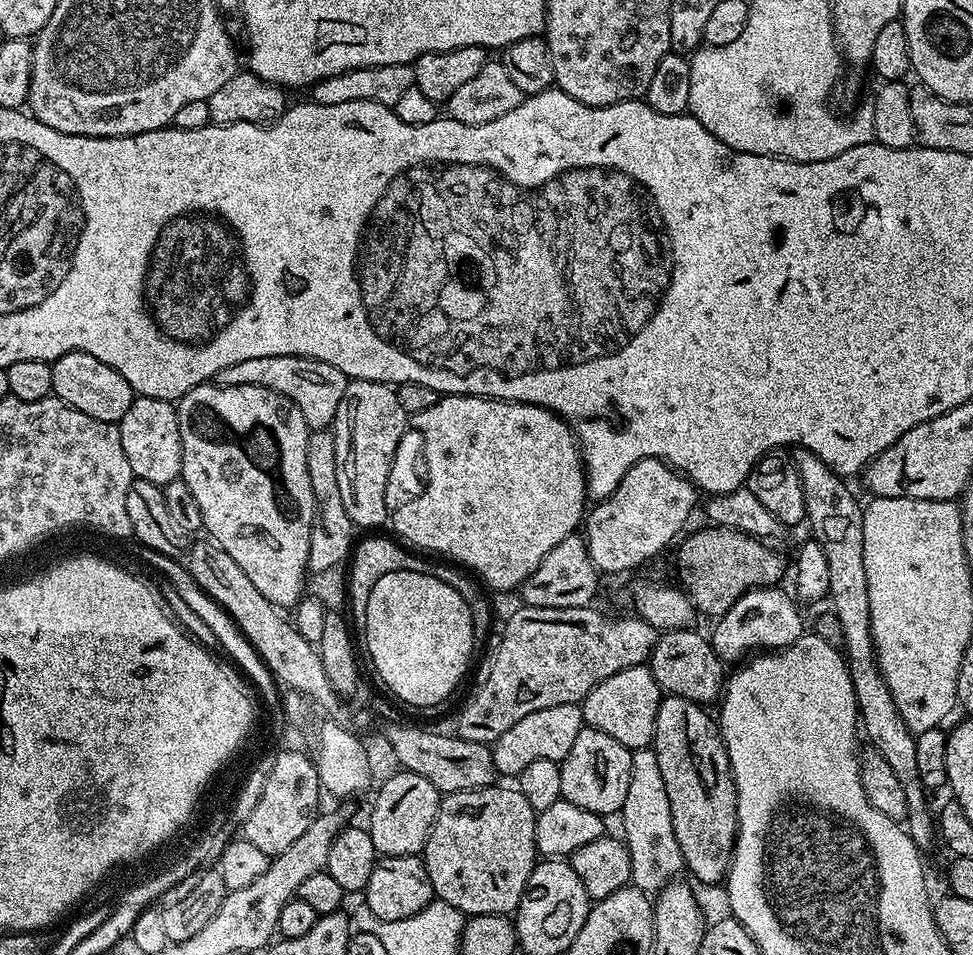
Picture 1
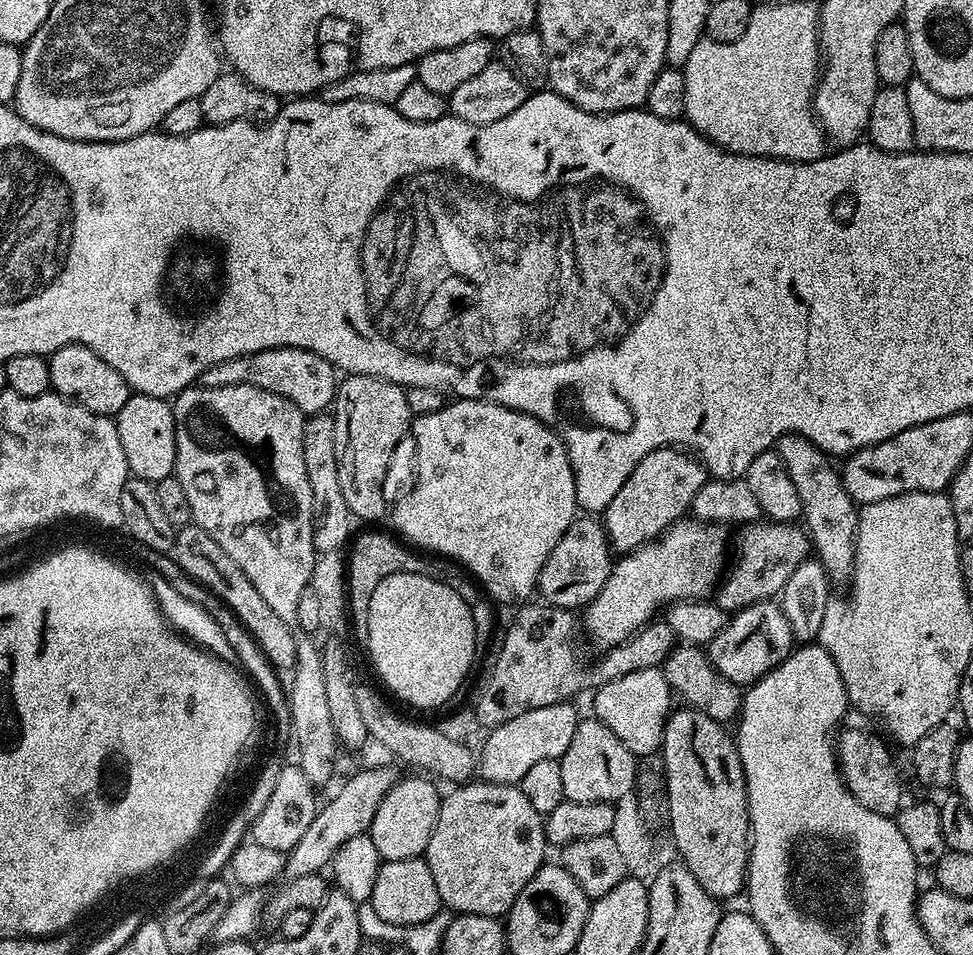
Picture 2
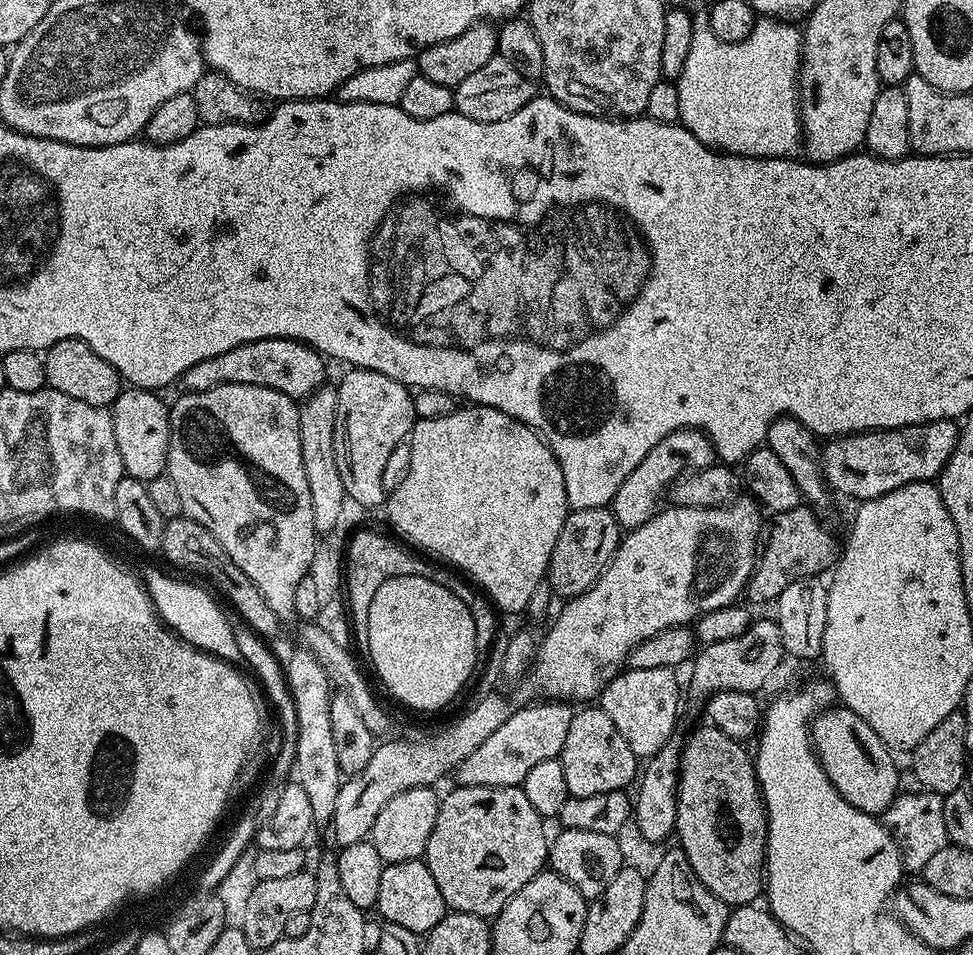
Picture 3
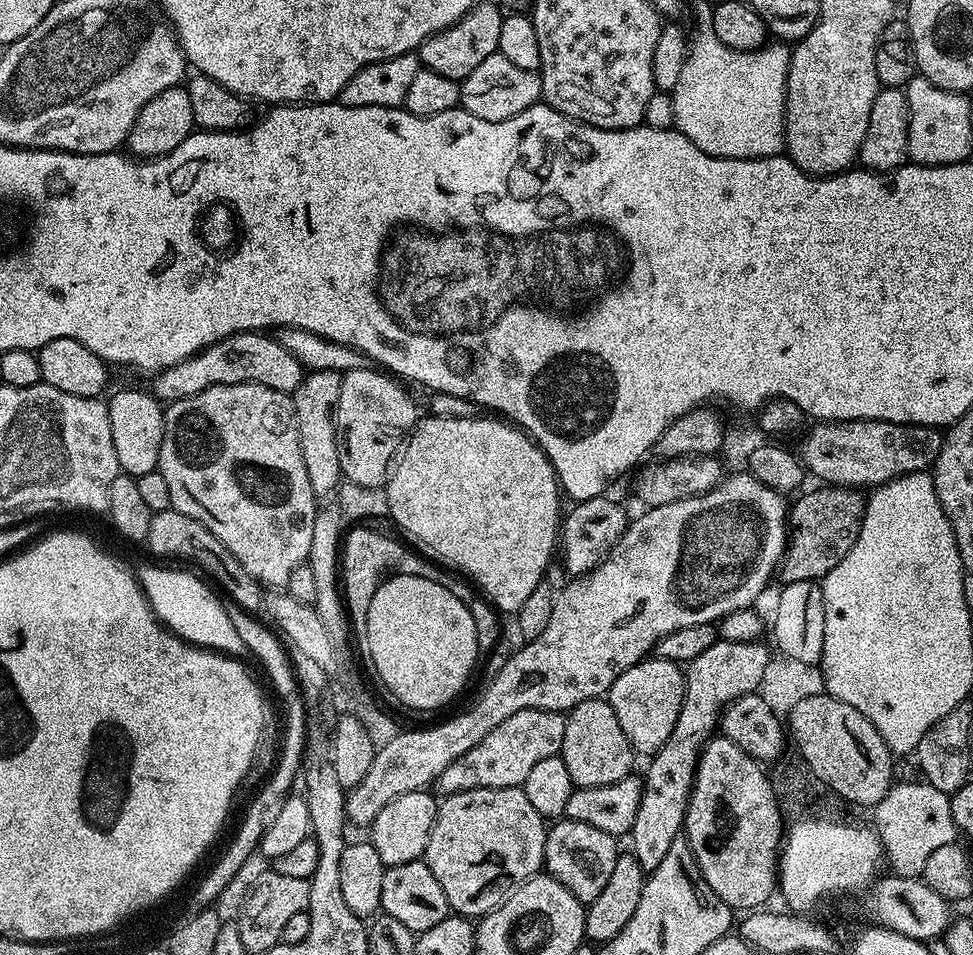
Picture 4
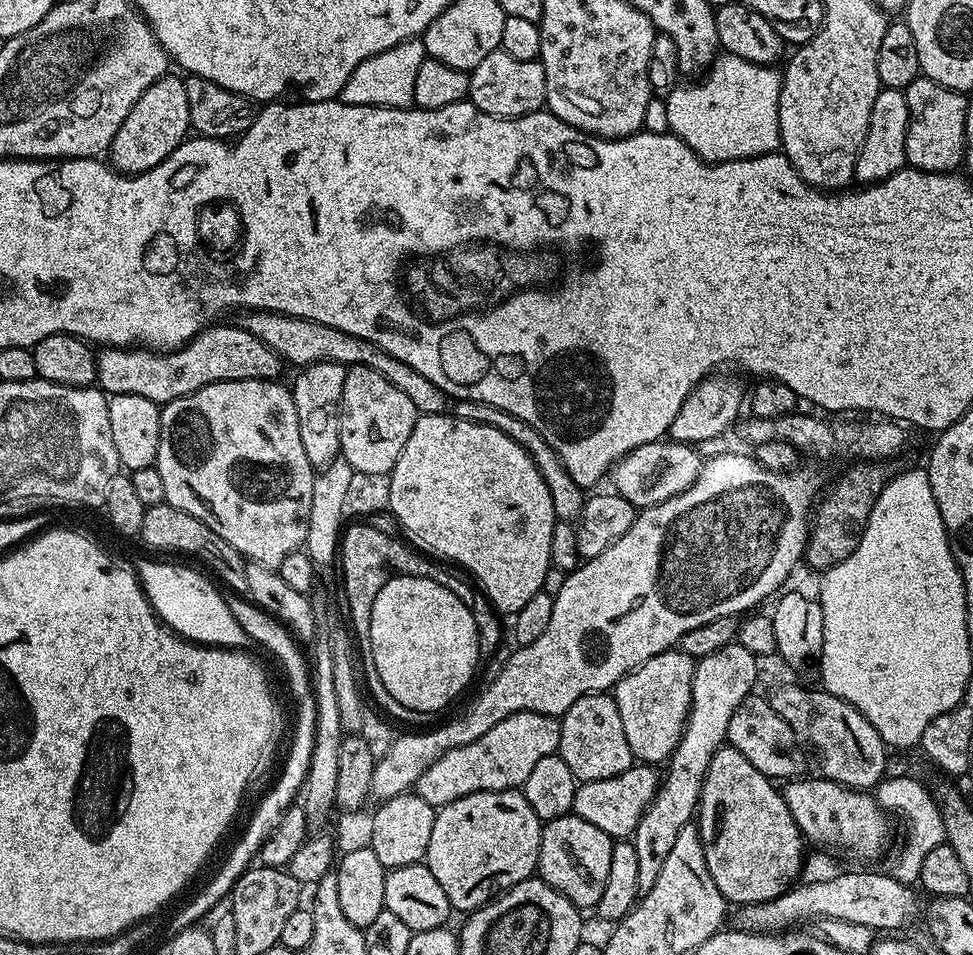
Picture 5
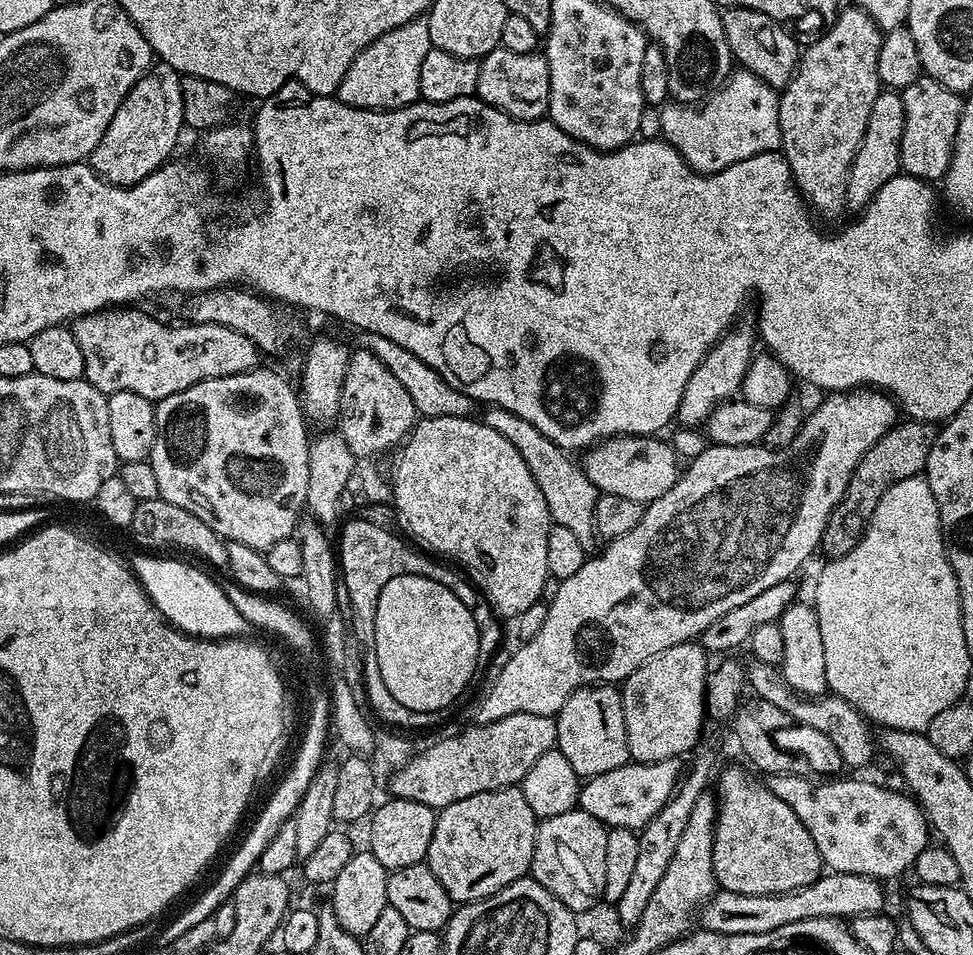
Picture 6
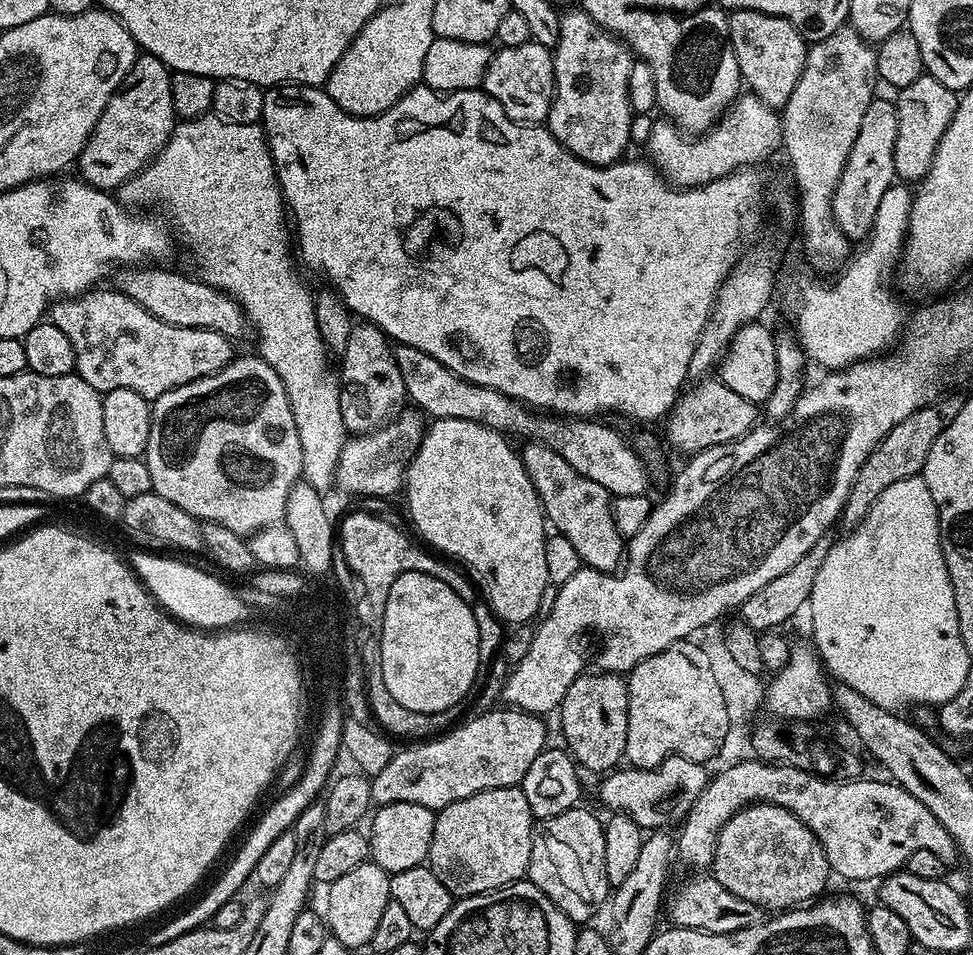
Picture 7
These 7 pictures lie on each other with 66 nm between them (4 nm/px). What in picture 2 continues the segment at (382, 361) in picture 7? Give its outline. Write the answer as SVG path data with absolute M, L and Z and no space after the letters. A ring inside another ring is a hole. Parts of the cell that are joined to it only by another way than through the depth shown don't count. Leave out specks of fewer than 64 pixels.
M345 375L339 381L334 401L334 454L338 454L338 482L349 513L357 521L376 520L384 512L384 483L392 464L392 451L403 436L407 437L414 417L406 402L406 391L377 376Z

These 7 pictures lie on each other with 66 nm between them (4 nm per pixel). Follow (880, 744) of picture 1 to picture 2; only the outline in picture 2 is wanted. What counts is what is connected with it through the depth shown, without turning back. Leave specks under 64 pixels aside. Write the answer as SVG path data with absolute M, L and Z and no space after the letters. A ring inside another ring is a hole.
M786 435L776 441L774 451L782 458L786 474L790 474L790 482L794 482L798 489L798 498L802 498L802 524L829 581L833 585L851 585L856 561L856 527L860 518L858 505L846 490L843 475L832 469L833 461L828 453L814 446L814 442L805 436Z

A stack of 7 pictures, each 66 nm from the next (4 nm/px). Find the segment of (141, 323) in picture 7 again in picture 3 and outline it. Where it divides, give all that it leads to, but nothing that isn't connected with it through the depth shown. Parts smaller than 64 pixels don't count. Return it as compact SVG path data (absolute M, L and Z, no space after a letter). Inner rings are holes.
M262 338L258 342L234 346L234 350L226 350L226 354L217 354L214 358L206 358L206 362L190 366L182 377L182 388L184 392L201 392L223 384L249 384L266 386L303 402L325 383L324 364L325 357L301 340Z

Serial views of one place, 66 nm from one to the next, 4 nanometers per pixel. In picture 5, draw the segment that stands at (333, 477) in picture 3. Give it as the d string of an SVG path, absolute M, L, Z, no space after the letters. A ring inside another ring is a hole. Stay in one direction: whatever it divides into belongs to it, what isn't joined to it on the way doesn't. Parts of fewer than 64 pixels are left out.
M307 364L295 373L296 381L290 384L302 450L306 450L313 469L330 466L340 456L340 399L347 373L348 368L343 364Z

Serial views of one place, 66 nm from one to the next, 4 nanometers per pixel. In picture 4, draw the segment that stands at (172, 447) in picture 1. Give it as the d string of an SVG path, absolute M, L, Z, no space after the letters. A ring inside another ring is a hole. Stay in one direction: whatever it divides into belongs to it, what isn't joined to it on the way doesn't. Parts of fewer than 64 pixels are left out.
M124 388L113 394L107 406L110 435L114 437L114 454L118 454L121 473L137 477L157 471L160 467L165 405L151 391L139 392L136 388Z

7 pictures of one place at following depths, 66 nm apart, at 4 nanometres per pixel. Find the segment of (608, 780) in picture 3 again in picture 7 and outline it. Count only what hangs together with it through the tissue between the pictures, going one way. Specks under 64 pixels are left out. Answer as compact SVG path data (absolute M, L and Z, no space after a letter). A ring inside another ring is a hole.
M589 670L582 676L576 676L560 704L559 716L560 732L565 740L563 743L572 759L585 773L607 774L625 759L628 682L623 675Z

